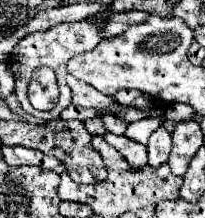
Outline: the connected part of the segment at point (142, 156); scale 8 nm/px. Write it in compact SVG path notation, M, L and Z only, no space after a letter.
M106 132L102 138L110 146L114 146L128 160L128 164L132 164L134 168L144 168L148 164L148 152L146 152L144 144L138 144L130 138L126 138L126 136L116 136L116 134L110 134L110 132Z

